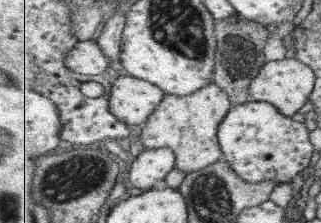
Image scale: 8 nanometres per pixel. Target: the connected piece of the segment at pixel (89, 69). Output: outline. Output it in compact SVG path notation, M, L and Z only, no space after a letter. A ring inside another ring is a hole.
M80 41L66 56L66 65L78 73L92 75L111 71L110 59L96 41Z

